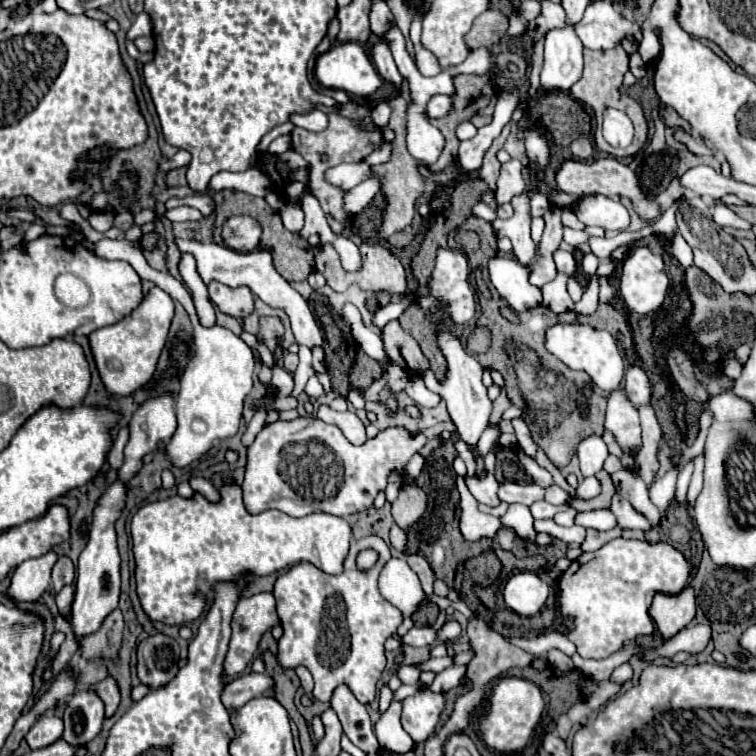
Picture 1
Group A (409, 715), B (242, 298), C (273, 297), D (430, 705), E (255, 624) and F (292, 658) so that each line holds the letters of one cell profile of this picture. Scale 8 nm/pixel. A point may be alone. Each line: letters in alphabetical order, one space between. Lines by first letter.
A D
B
C
E
F

